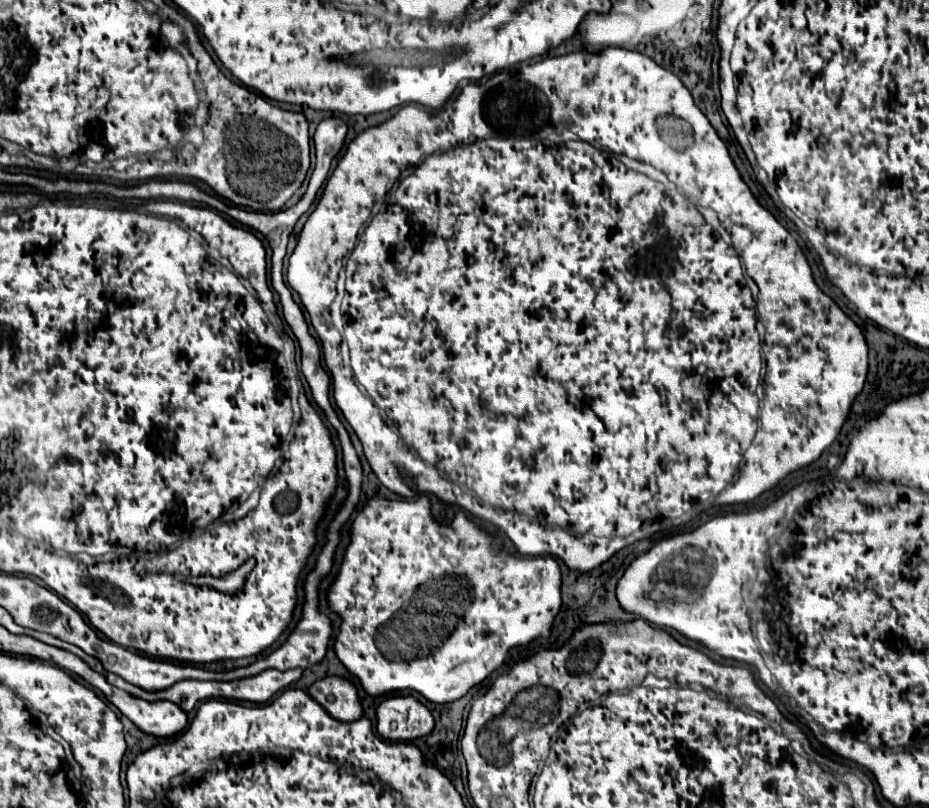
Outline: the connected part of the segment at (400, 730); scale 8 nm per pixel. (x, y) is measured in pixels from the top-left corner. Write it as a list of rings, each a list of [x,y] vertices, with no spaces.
[[[412,695],[384,699],[376,709],[376,717],[376,731],[388,741],[412,741],[428,735],[434,727],[430,709]]]

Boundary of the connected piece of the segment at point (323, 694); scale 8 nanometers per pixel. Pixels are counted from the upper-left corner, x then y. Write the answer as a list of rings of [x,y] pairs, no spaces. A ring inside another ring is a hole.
[[[324,677],[316,681],[308,693],[340,721],[356,721],[364,715],[356,685],[344,677]]]

